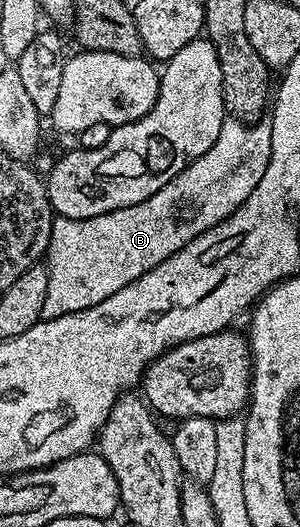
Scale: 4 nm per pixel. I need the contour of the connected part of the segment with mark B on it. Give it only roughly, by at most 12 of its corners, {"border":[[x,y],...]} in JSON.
{"border":[[227,118],[163,190],[57,216],[41,319],[133,284],[251,194],[268,122]]}

